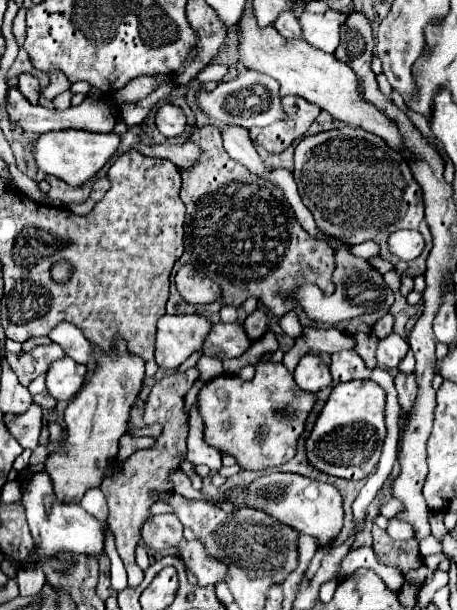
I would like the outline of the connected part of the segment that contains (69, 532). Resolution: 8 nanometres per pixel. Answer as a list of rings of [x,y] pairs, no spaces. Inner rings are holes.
[[[34,473],[28,491],[24,493],[24,505],[26,505],[26,515],[28,515],[28,525],[30,525],[30,533],[32,539],[36,543],[36,559],[44,559],[44,557],[52,557],[58,551],[70,551],[70,553],[78,553],[78,555],[94,555],[100,557],[106,549],[106,527],[102,521],[98,521],[94,515],[90,515],[88,511],[84,511],[80,505],[72,505],[72,507],[54,507],[54,511],[50,515],[46,515],[44,507],[42,507],[42,497],[50,495],[52,491],[52,483],[48,479],[46,473]]]

